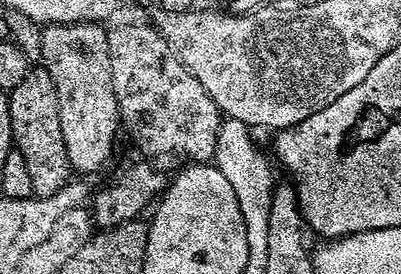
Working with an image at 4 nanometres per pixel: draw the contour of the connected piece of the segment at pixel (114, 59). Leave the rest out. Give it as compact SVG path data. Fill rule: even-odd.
M148 22L124 24L108 32L108 49L120 119L140 147L141 157L181 156L184 162L211 161L218 146L221 110L206 94L202 82L180 63L159 30Z

